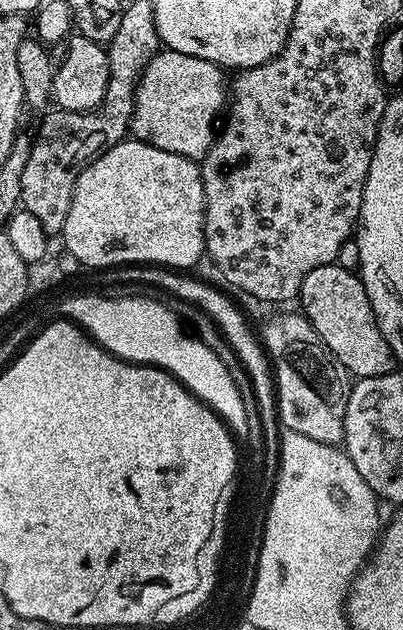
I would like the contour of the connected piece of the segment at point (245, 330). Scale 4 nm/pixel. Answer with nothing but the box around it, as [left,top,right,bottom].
[98,264,282,480]

